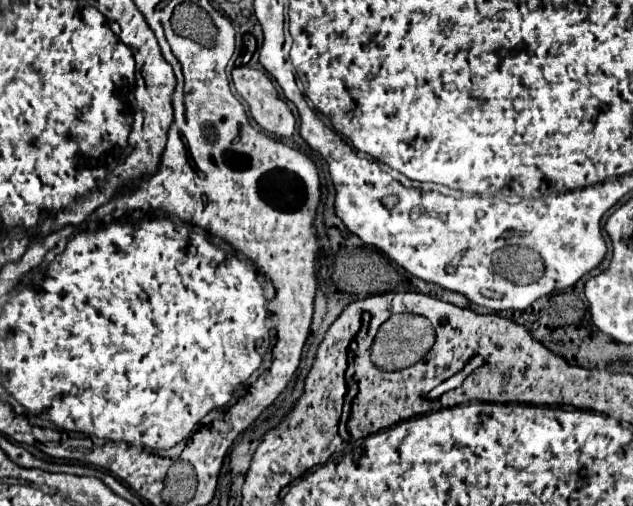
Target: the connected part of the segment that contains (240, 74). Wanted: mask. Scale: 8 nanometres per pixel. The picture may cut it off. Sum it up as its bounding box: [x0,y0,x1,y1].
[232,65,296,137]

